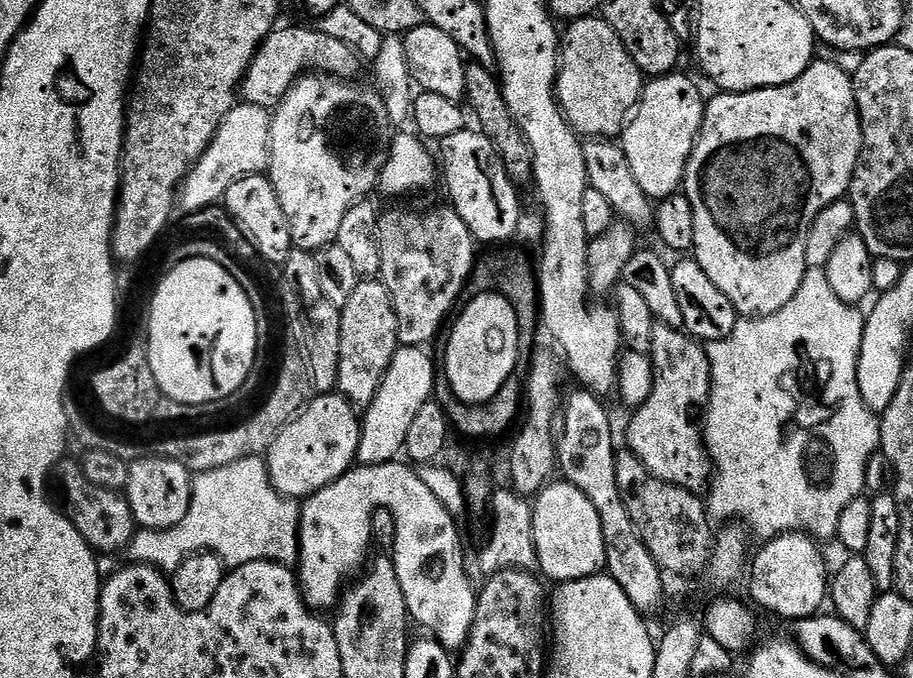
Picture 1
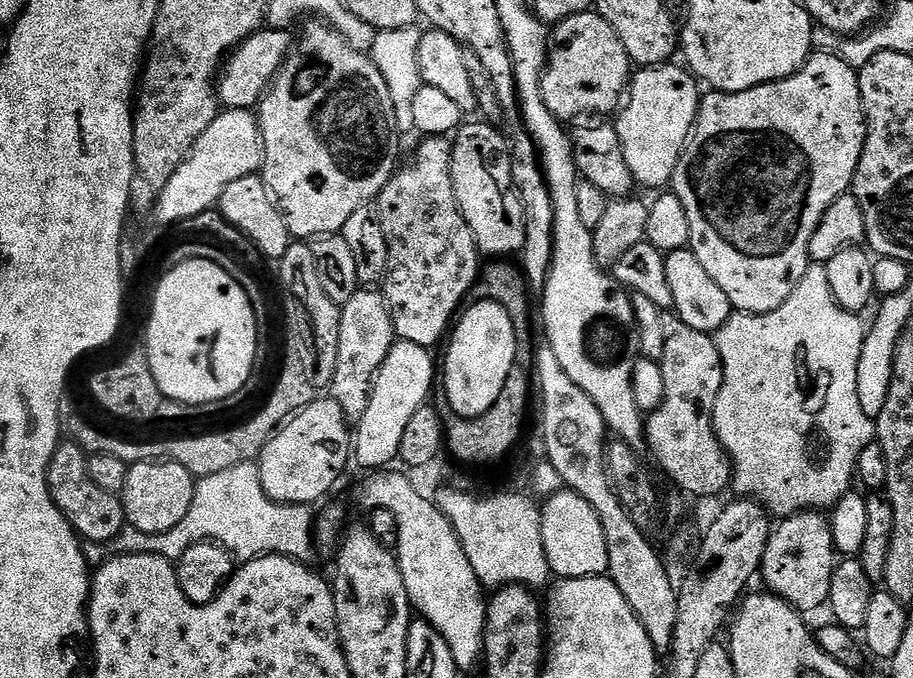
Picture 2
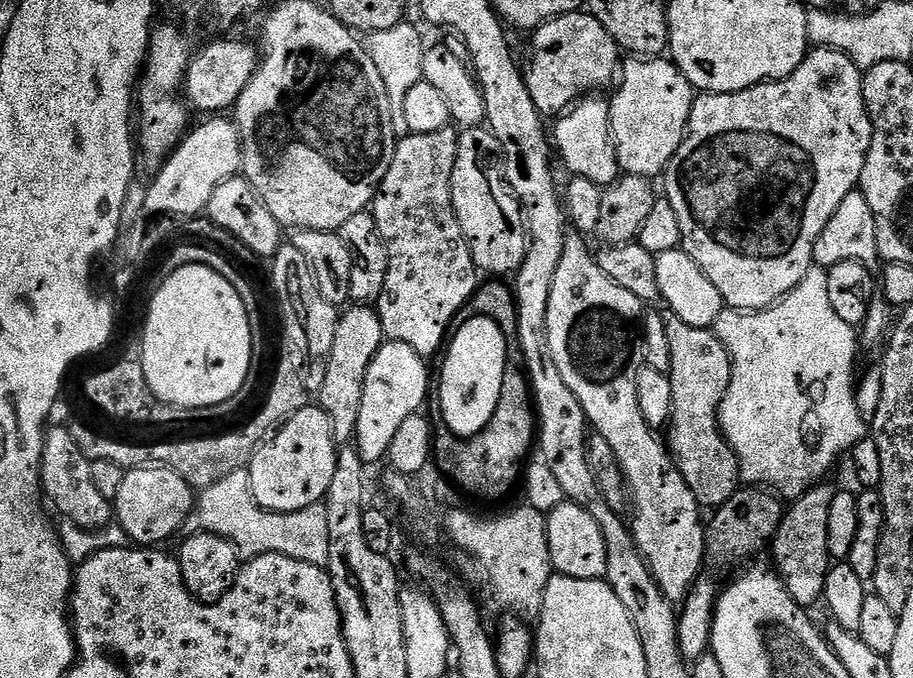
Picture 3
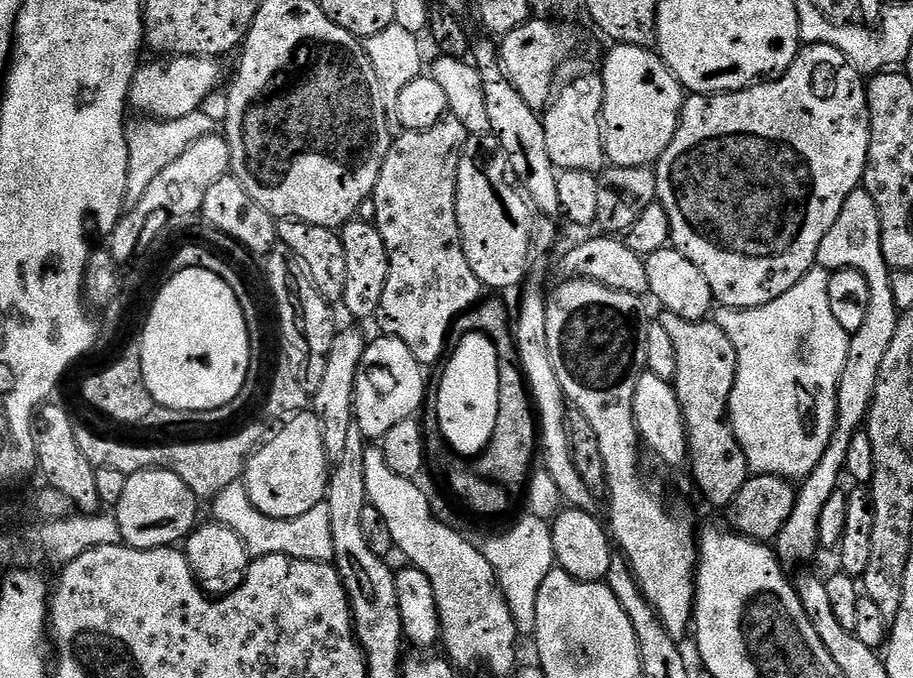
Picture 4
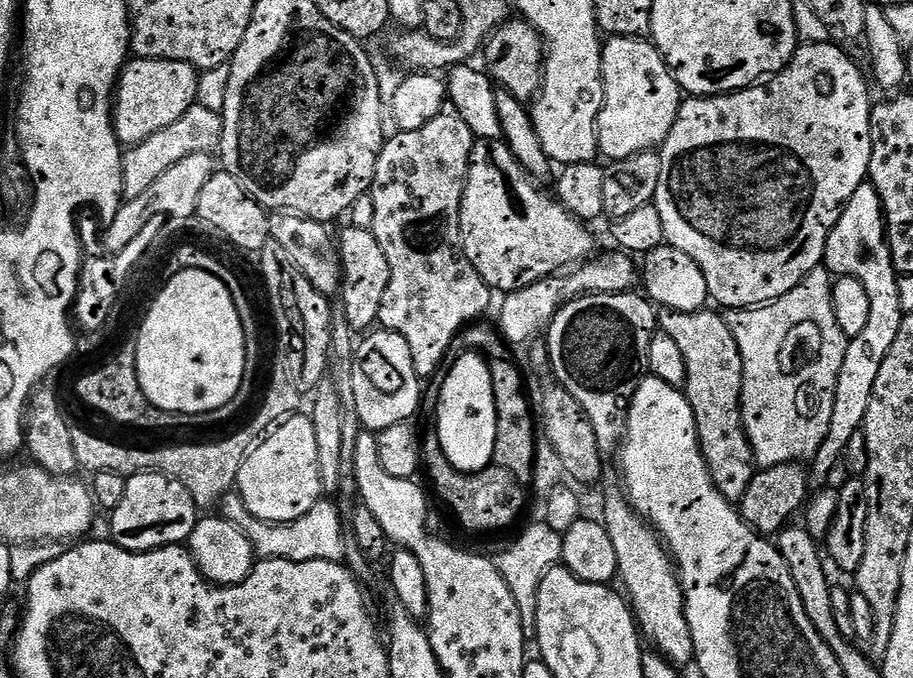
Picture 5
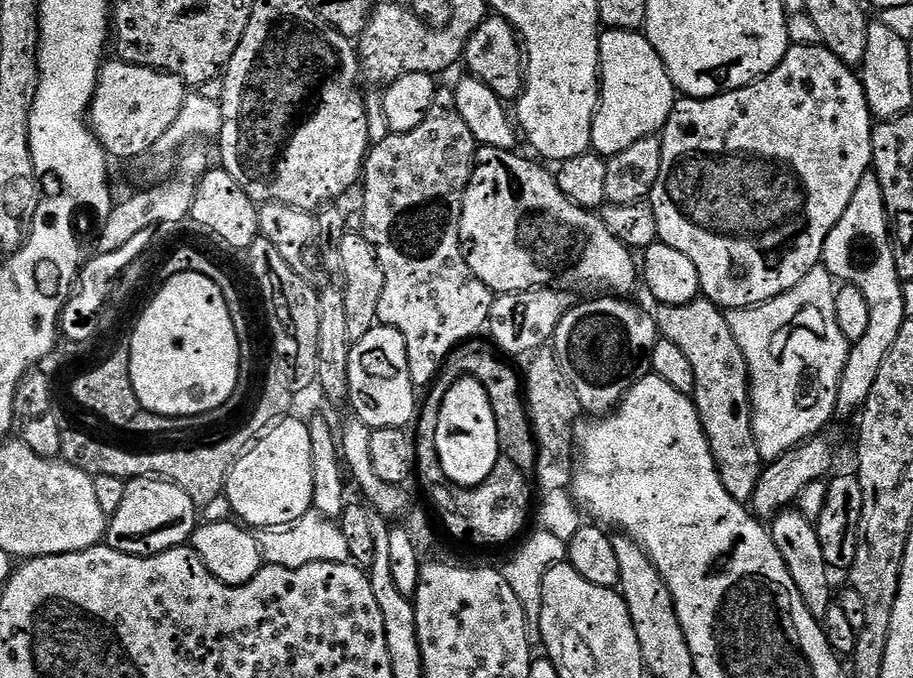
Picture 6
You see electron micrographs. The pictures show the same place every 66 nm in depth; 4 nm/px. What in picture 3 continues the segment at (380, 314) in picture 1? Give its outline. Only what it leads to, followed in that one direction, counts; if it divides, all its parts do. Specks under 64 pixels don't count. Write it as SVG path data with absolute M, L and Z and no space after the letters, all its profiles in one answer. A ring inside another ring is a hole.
M352 306L347 311L341 315L338 322L338 334L334 334L334 347L328 355L324 375L318 380L318 407L330 418L332 433L337 445L340 446L351 445L356 439L358 410L362 410L362 386L366 382L366 370L370 368L374 354L378 354L380 347L386 343L380 314L375 307Z

